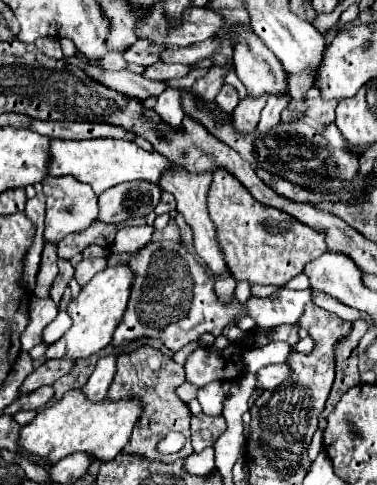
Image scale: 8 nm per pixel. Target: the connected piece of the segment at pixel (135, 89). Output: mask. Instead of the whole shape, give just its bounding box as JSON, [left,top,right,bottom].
[86,65,168,101]

